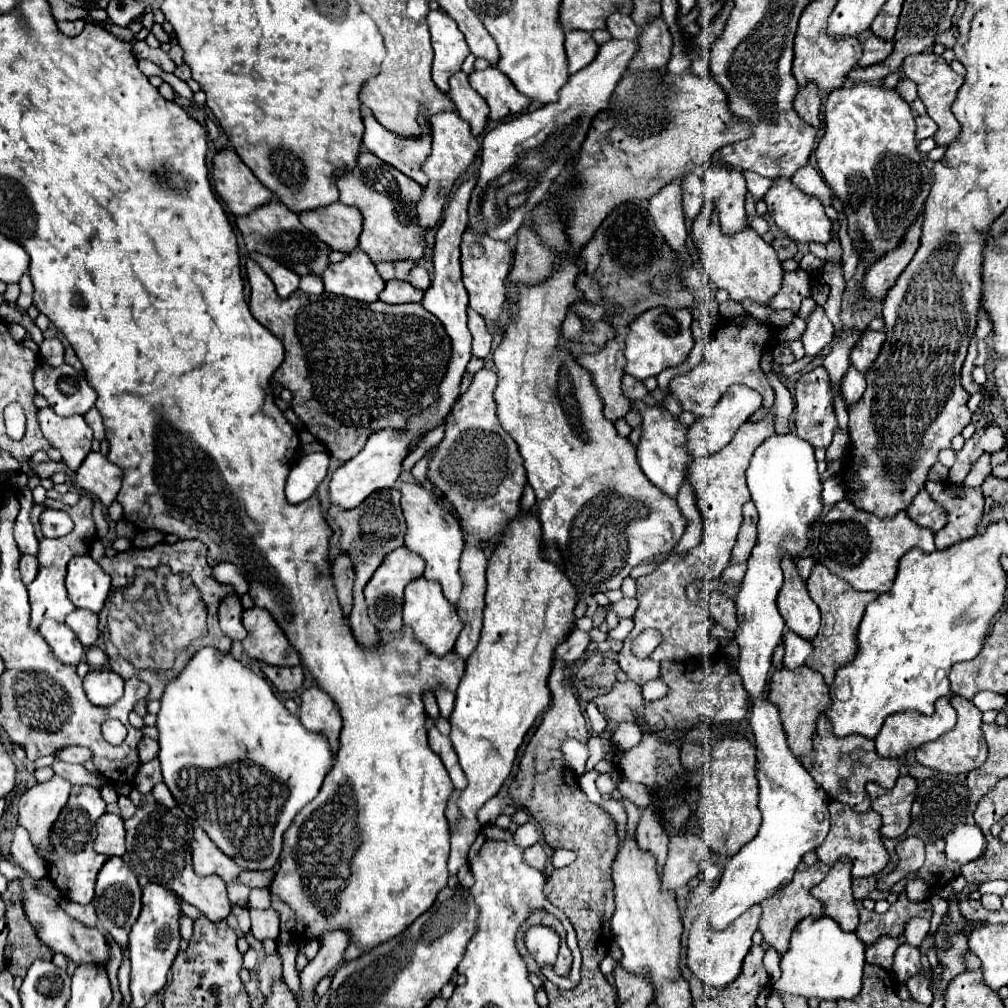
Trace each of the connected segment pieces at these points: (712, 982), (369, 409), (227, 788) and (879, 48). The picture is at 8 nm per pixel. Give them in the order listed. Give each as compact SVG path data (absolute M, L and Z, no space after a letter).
M751 908L751 912L745 912L731 924L731 928L725 928L723 932L711 932L707 928L707 920L697 918L693 922L693 928L689 932L689 944L687 944L687 968L705 984L713 988L727 988L731 982L737 980L741 974L743 958L747 956L749 948L753 946L753 932L757 930L757 922L761 916L761 908Z
M247 258L245 268L251 284L251 314L285 346L285 360L273 374L273 380L293 392L293 412L303 420L307 430L325 444L333 458L349 462L365 446L369 434L383 428L403 432L407 420L439 400L437 388L443 382L451 360L451 338L443 324L421 304L391 306L381 300L367 304L329 292L311 296L301 290L283 300L277 296L271 278L259 264L255 264L255 260Z
M209 646L201 648L187 666L167 682L157 714L157 730L163 780L173 798L225 854L247 870L267 870L277 864L283 832L295 814L317 796L335 760L323 732L307 730L301 720L281 704L271 686L249 666L231 658L229 652L217 652Z
M871 30L863 32L863 36L857 36L861 46L863 46L863 56L859 60L859 66L861 68L867 68L867 66L873 66L873 64L879 64L883 62L891 50L893 50L893 44L891 42L885 42L885 40L879 40Z

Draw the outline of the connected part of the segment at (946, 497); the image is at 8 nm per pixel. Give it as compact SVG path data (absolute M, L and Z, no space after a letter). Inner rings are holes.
M927 482L927 490L937 504L947 510L947 524L937 532L937 548L949 548L951 544L971 538L977 532L977 524L985 514L984 495L981 488L969 488L965 484Z

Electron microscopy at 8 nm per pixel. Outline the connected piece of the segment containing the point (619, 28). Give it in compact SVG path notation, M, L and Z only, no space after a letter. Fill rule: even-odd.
M615 12L607 18L607 30L613 38L629 38L631 40L637 36L637 26L633 24L633 20L619 12Z

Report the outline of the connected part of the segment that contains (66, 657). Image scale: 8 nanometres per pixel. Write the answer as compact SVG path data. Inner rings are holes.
M45 620L39 628L45 642L51 646L55 658L61 664L79 664L85 660L85 648L79 644L77 636L65 624L55 624L53 620Z

